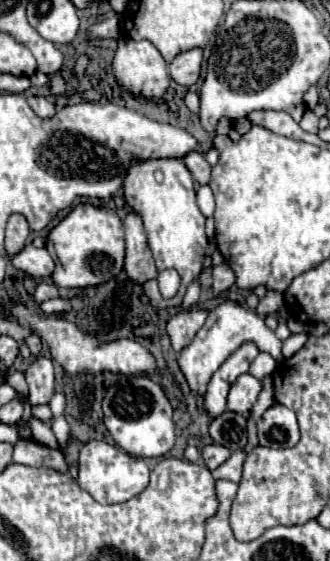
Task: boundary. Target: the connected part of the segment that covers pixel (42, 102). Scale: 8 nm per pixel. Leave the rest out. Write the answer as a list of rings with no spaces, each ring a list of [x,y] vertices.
[[[28,97],[28,103],[34,109],[34,113],[38,117],[42,117],[42,119],[48,119],[48,117],[52,117],[56,113],[54,105],[50,101],[46,101],[44,97]]]

